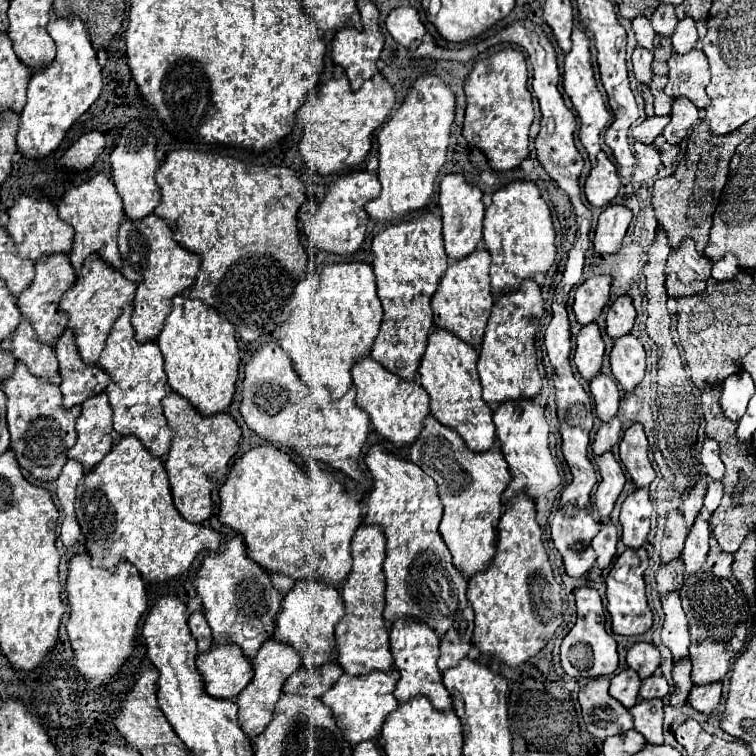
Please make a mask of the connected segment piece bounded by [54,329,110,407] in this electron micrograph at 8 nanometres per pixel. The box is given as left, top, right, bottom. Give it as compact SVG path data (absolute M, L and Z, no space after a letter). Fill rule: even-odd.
M66 329L60 339L54 345L56 357L60 361L60 391L64 395L64 407L80 405L88 397L104 391L110 383L110 375L98 367L98 365L88 365L84 359L80 359L78 347L76 347L76 337L72 329Z

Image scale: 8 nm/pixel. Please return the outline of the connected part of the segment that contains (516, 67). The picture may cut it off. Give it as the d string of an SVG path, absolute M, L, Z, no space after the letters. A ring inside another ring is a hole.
M512 47L476 61L468 81L464 83L464 137L488 157L492 169L496 171L514 169L528 157L528 131L534 121L534 105L526 83L526 59L522 51Z

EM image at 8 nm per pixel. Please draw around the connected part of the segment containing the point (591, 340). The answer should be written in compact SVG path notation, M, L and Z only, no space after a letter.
M598 323L584 325L576 337L574 363L586 381L590 381L600 373L602 355L604 355L604 341Z

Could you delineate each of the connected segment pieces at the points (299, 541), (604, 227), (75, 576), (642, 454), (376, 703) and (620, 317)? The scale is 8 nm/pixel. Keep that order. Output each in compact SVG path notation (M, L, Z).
M264 443L264 445L258 445L250 451L246 451L238 461L234 461L232 465L232 471L226 479L226 483L220 487L220 521L232 529L236 529L238 533L244 535L244 543L246 543L246 549L248 549L248 557L252 557L258 565L262 565L266 571L278 571L278 573L286 573L290 575L292 579L322 579L324 583L328 585L334 585L334 587L342 587L344 579L348 577L350 573L350 567L352 567L352 555L350 555L350 541L352 541L352 535L354 531L358 529L360 525L360 503L356 501L354 495L350 495L344 487L344 483L338 479L338 475L334 471L322 471L320 473L320 481L310 481L308 473L304 467L296 465L292 461L292 457L288 453L284 453L282 449L274 447L272 443Z
M608 205L598 217L594 231L594 249L596 253L616 253L622 245L626 229L630 225L632 211L624 205Z
M84 551L68 563L66 591L70 603L66 631L76 653L74 665L88 681L88 689L98 689L120 671L122 663L132 653L138 621L148 607L144 581L132 563L122 559L112 573L102 567L92 567L90 555Z
M634 423L626 429L620 441L620 459L630 473L634 485L648 487L654 481L654 469L648 459L648 439L640 423Z
M394 665L388 671L370 671L368 675L356 675L356 677L344 673L332 685L332 689L328 689L322 695L322 703L332 709L336 725L342 729L344 739L348 739L350 745L356 745L358 741L366 739L376 739L380 735L380 727L386 715L398 705L394 697L396 681L398 681L398 671Z
M620 295L610 307L606 317L606 333L612 339L618 339L626 333L630 333L636 319L636 311L632 305L632 299L628 295Z

